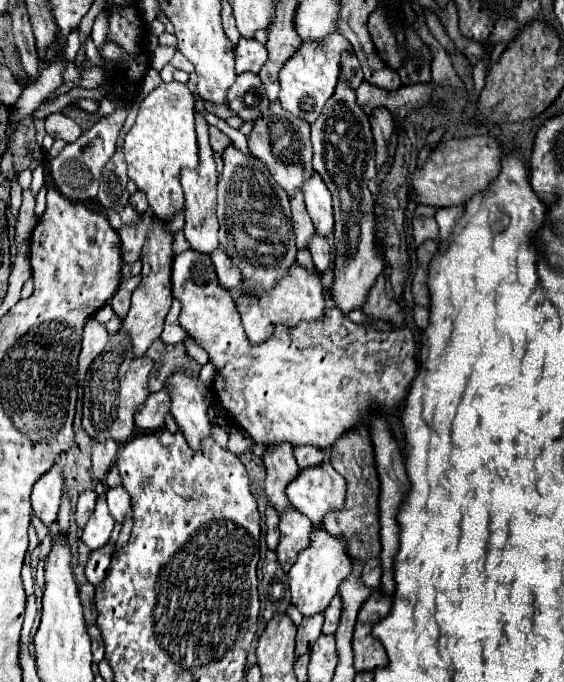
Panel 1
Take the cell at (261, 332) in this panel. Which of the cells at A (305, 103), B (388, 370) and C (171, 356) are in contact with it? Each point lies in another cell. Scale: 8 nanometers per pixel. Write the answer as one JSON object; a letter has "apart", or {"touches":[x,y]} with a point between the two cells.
{"A":"apart","B":{"touches":[289,325]},"C":"apart"}

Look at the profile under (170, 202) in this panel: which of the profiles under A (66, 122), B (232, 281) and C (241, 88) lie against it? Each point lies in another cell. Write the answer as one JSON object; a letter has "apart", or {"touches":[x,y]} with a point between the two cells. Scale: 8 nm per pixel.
{"A":"apart","B":"apart","C":"apart"}

